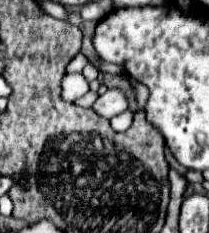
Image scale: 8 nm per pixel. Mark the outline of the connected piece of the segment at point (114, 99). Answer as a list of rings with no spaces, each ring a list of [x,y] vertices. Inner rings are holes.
[[[108,88],[92,106],[100,116],[112,118],[128,110],[128,98],[120,88]]]

